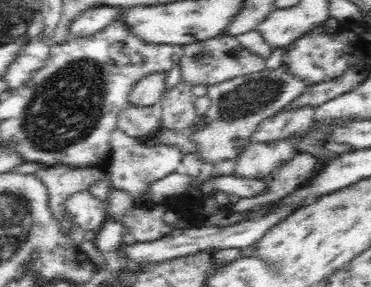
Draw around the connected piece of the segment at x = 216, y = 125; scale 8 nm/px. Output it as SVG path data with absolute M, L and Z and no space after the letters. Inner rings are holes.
M285 66L264 68L252 74L234 77L221 83L208 86L211 103L198 126L187 133L188 140L196 146L194 152L182 151L182 155L195 154L198 160L216 166L220 162L239 156L247 143L250 143L259 130L260 122L276 116L286 106L298 100L313 84L308 79L292 75Z

